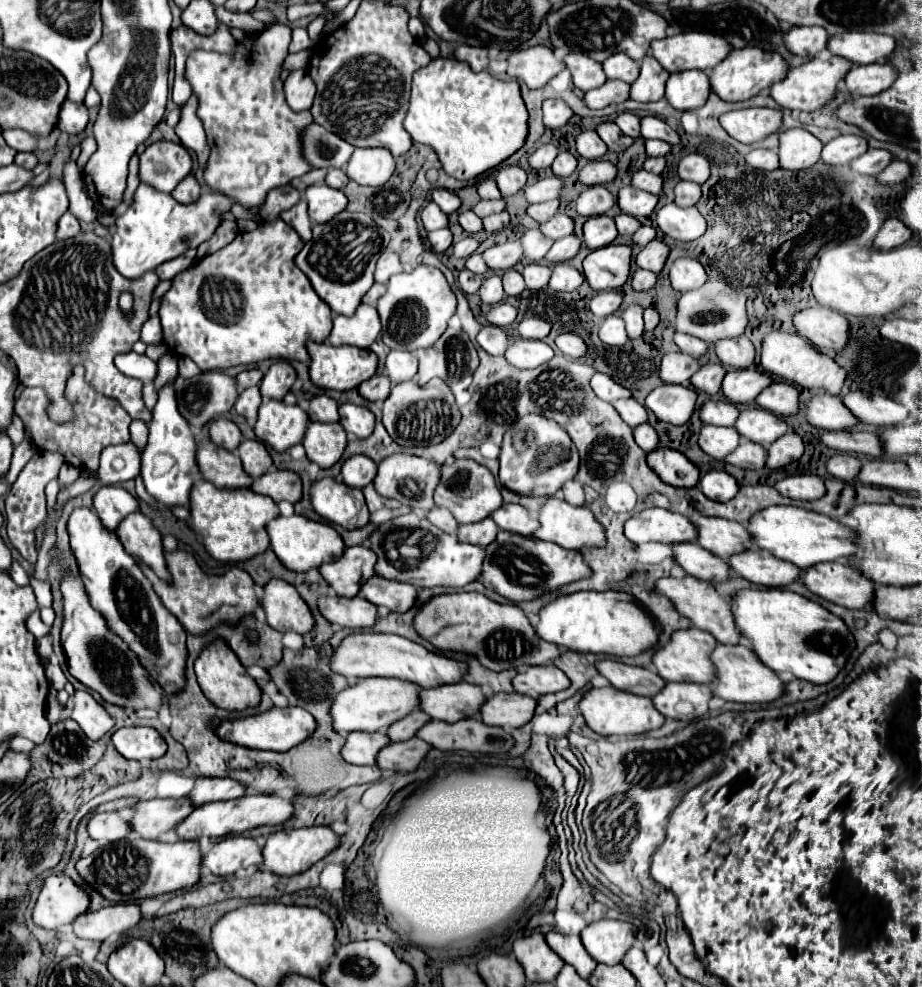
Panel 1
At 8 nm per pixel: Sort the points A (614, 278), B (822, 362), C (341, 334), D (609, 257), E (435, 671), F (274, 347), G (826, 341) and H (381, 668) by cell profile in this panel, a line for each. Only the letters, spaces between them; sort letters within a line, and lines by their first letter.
A D
B
C
E H
F
G

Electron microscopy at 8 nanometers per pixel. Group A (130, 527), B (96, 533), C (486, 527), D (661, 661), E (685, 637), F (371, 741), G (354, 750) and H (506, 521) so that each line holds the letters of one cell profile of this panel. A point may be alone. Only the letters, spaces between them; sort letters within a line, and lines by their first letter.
A
B
C
D E
F G
H

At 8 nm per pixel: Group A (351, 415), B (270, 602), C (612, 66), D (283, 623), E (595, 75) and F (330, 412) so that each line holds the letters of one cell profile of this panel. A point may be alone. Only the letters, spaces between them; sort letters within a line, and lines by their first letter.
A
B D
C
E
F

